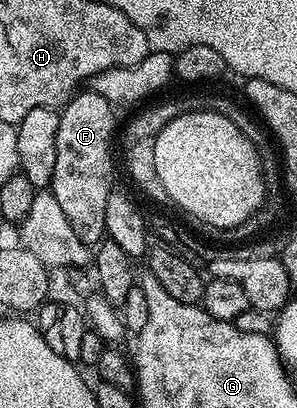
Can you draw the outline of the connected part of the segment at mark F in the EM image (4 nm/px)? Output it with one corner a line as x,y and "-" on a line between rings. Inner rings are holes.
90,89
81,90
64,104
58,121
58,153
54,160
54,177
51,192
62,205
62,213
66,213
66,221
70,221
70,229
78,236
78,241
96,245
105,238
104,222
106,221
106,197
114,189
112,183
112,134
116,131
116,115
114,104
106,101
98,93

